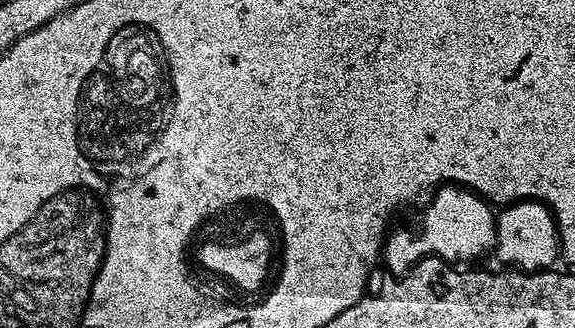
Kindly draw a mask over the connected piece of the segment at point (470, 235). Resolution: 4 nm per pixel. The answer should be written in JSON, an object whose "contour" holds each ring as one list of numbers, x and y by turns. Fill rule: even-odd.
{"contour":[[445,184,438,187,432,193,432,200,425,210,423,222,421,224,421,232,414,232,411,237,407,236,392,236,389,234,382,247,382,261,385,262,388,270,392,273,392,277,398,278,407,274,412,269,413,265,428,254,434,257,442,257,445,261,471,260,483,255,485,252,490,253,495,247,496,238,496,215,490,203,475,194,473,191,462,188,453,184]]}

